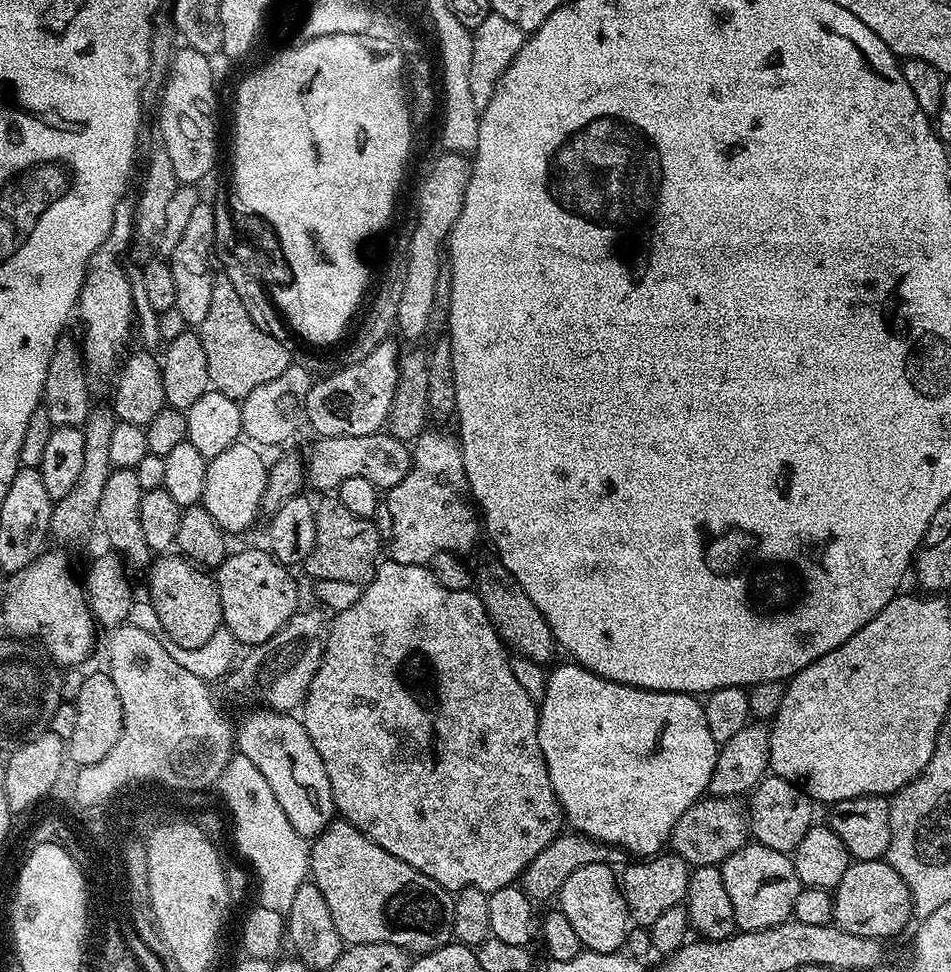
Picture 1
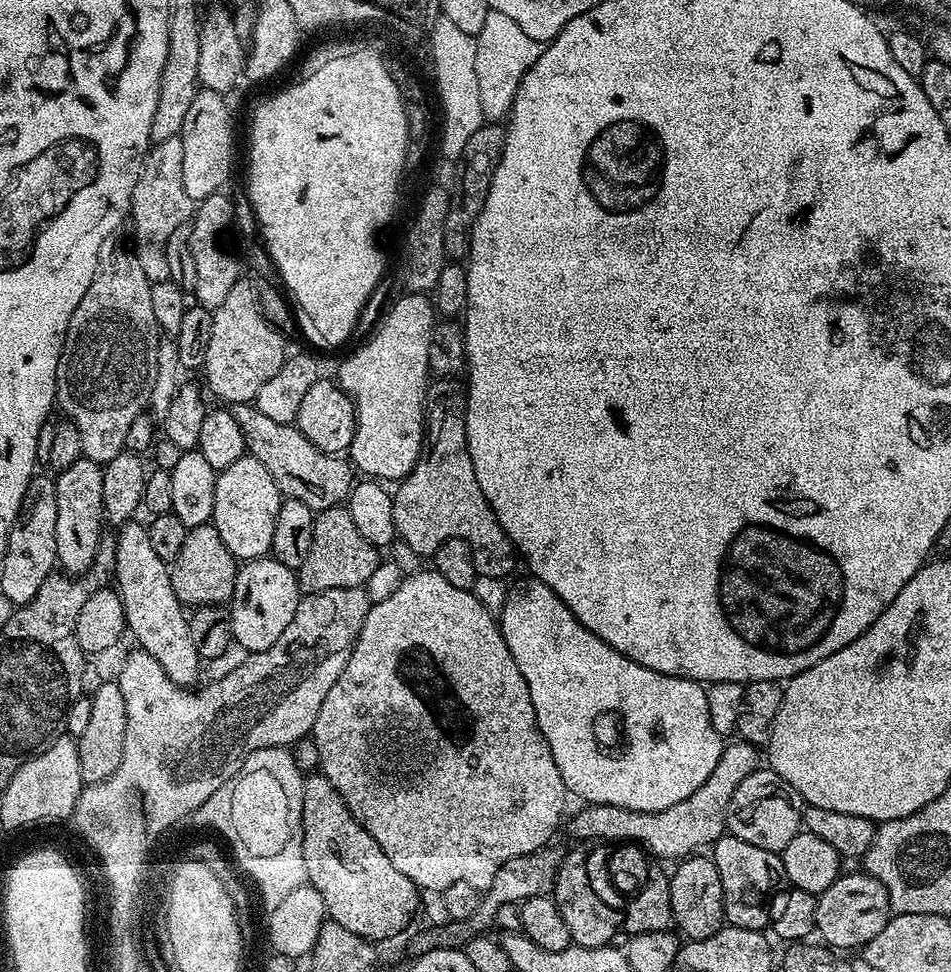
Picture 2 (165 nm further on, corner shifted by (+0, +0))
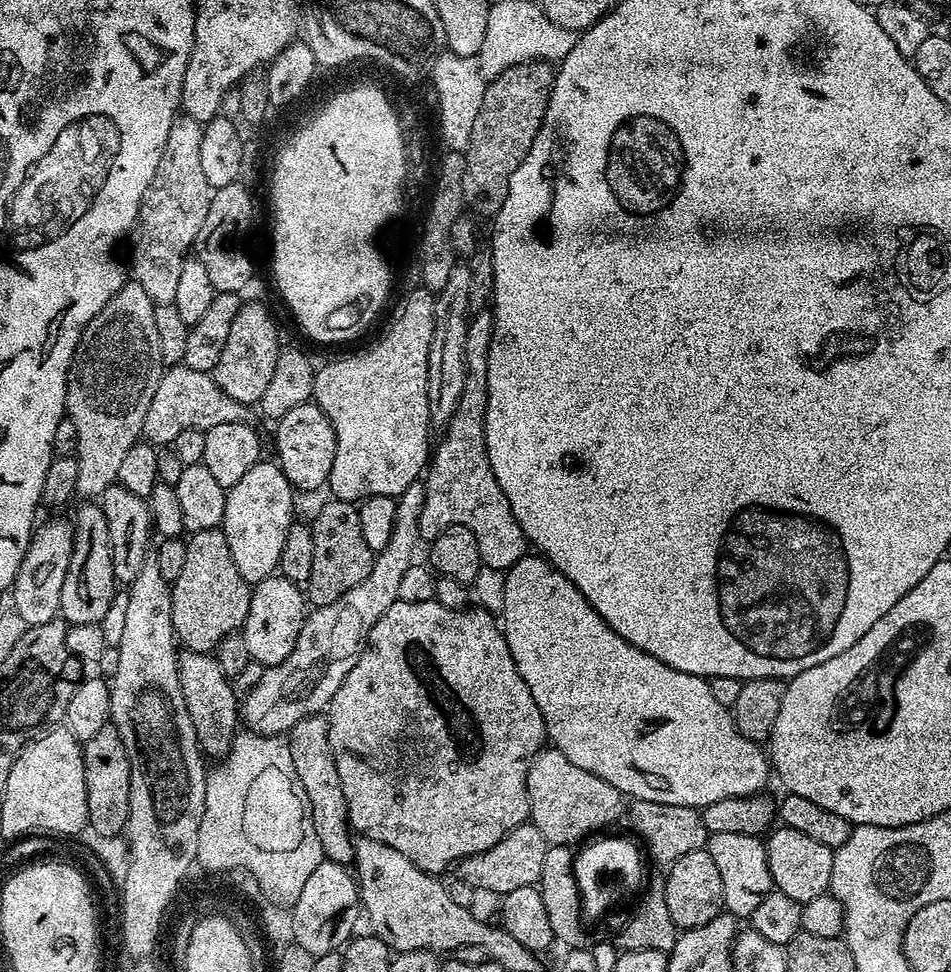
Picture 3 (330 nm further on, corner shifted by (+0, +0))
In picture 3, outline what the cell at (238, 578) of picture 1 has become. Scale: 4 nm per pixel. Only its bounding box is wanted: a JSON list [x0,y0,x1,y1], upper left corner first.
[242,574,306,666]

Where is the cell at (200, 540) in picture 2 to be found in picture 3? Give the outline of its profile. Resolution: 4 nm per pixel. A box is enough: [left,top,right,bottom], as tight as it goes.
[171,528,252,653]

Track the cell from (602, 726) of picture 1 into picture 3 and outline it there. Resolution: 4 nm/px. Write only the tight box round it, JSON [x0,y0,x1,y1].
[502,554,770,809]

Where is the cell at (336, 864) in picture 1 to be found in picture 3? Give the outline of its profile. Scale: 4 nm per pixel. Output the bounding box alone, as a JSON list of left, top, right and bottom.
[287,714,354,866]

